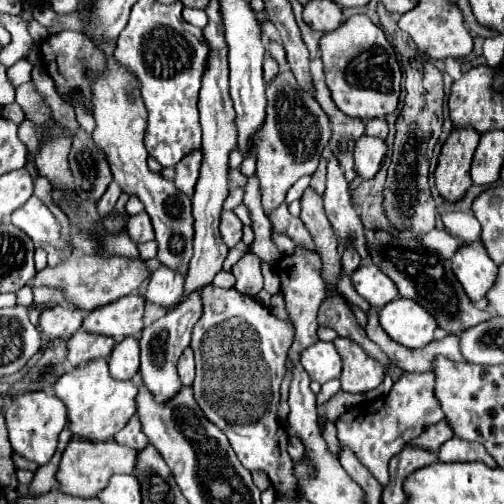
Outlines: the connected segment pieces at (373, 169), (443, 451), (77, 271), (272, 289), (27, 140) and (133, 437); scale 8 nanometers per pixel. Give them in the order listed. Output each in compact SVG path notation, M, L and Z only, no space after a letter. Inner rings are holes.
M362 135L354 145L354 171L360 179L372 179L382 165L382 157L386 153L384 141L376 137Z
M452 437L440 447L438 459L444 461L444 463L452 463L452 461L482 461L482 463L486 463L492 469L498 467L498 463L488 455L484 445L472 443L472 441L464 441L460 437Z
M74 251L74 255L70 255L68 259L64 259L60 265L56 267L44 267L42 271L36 273L34 277L34 287L62 287L68 301L74 307L92 311L100 305L112 303L118 297L136 293L140 289L140 285L150 277L150 267L144 259L136 257L120 257L120 255L110 255L110 257L100 257L100 255L84 255L80 251Z
M261 260L261 269L264 277L264 289L274 295L280 292L280 279L276 271Z
M24 119L20 125L18 125L18 137L20 141L26 145L28 149L28 155L36 157L40 153L40 137L36 133L36 125L30 121L30 119Z
M136 415L128 421L128 425L126 425L120 433L116 433L114 441L116 441L118 445L132 447L132 449L144 449L144 447L148 445L148 439L146 439L146 435L142 433L142 425L140 425L140 421L138 421Z

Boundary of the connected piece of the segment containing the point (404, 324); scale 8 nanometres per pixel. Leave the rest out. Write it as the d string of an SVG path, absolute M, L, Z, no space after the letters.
M398 297L386 303L380 311L380 325L382 329L400 345L418 349L428 345L434 339L436 321L434 317L422 309L416 301Z

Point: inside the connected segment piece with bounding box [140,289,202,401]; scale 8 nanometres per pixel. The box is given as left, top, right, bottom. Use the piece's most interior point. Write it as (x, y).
(161, 344)

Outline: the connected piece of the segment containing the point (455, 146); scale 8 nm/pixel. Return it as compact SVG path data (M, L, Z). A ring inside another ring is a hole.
M452 129L442 145L438 167L434 171L436 189L446 201L458 201L464 197L470 181L470 161L478 147L480 133L476 129Z

